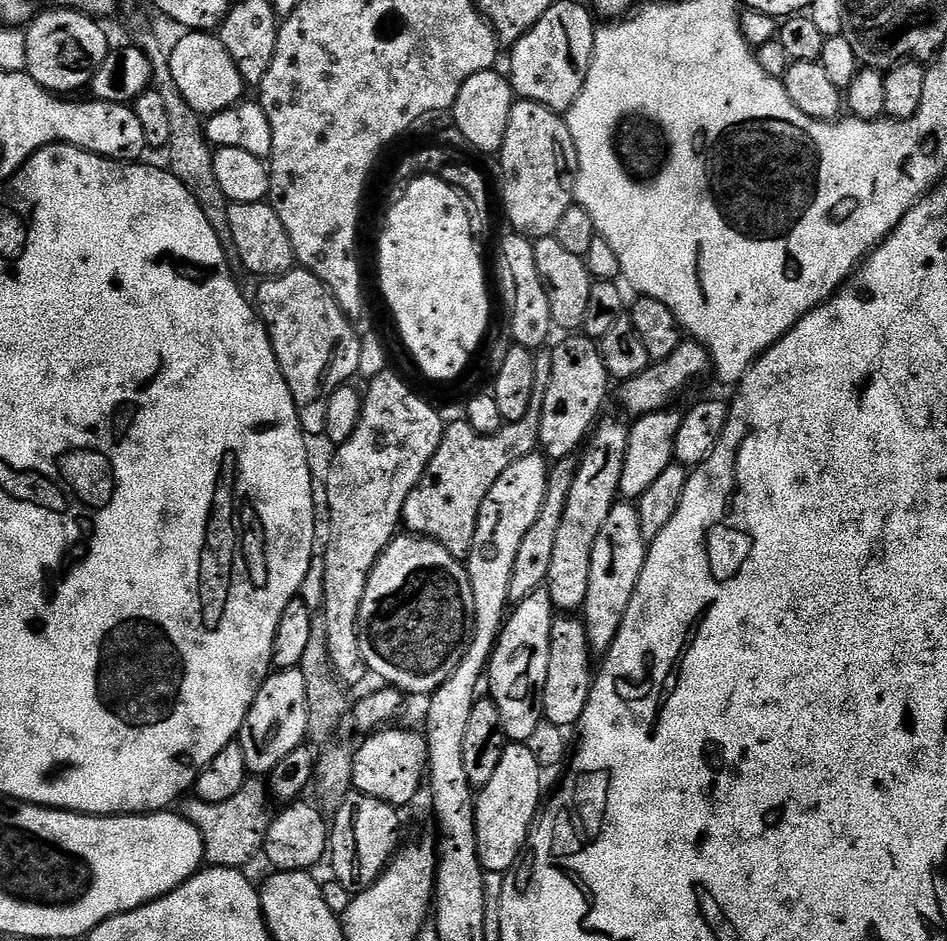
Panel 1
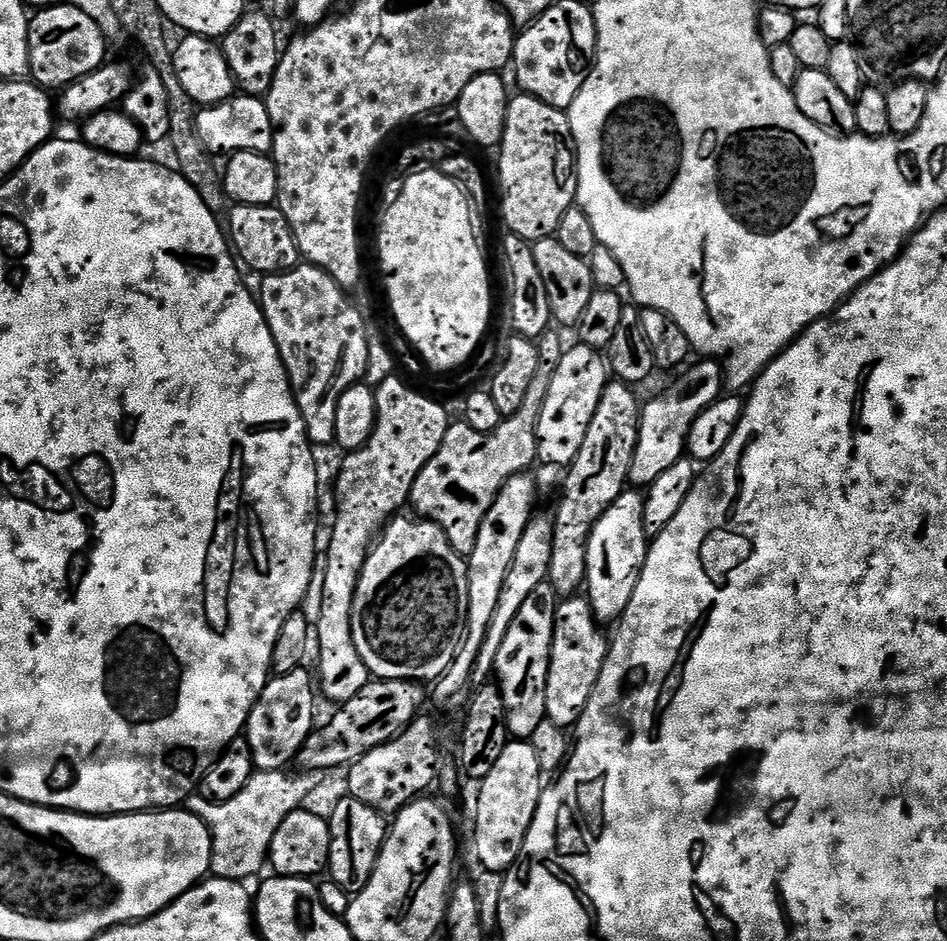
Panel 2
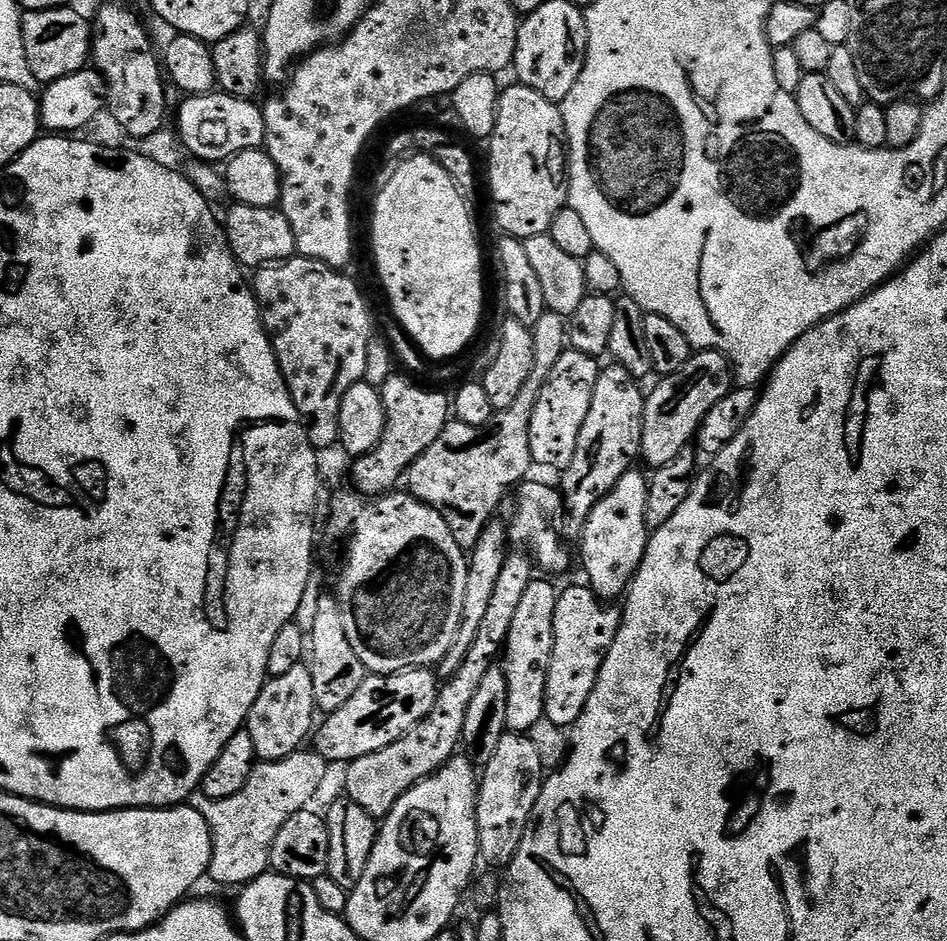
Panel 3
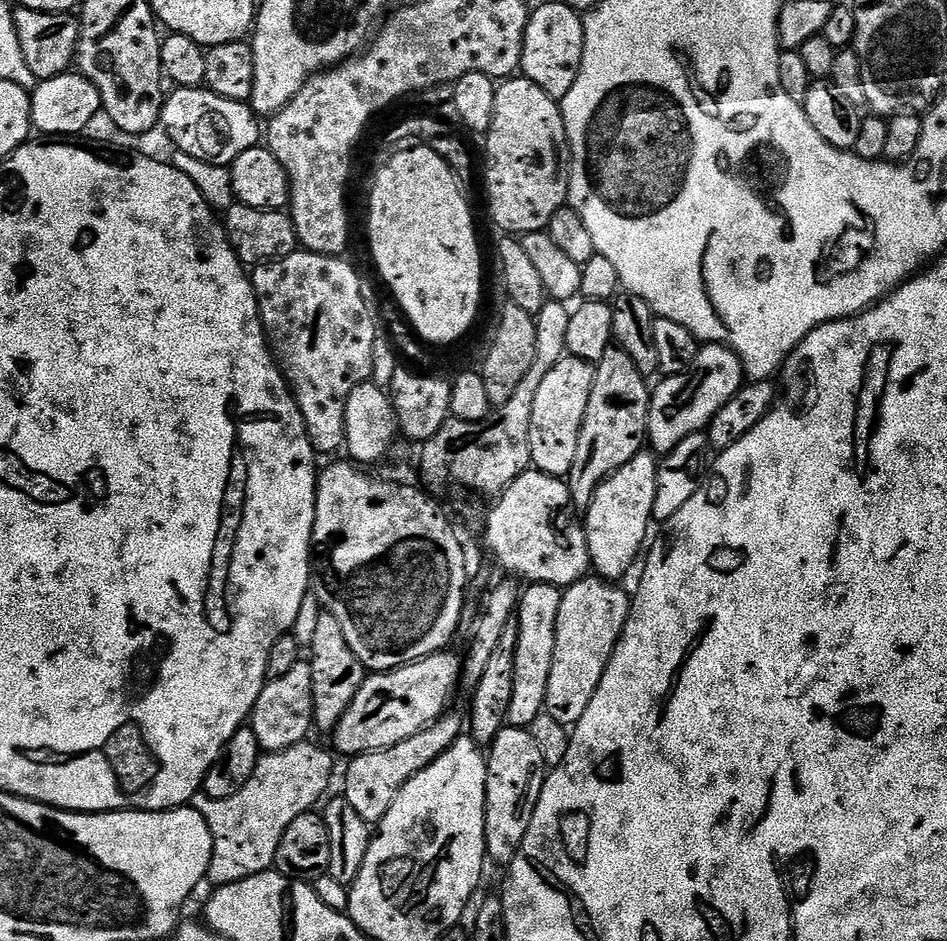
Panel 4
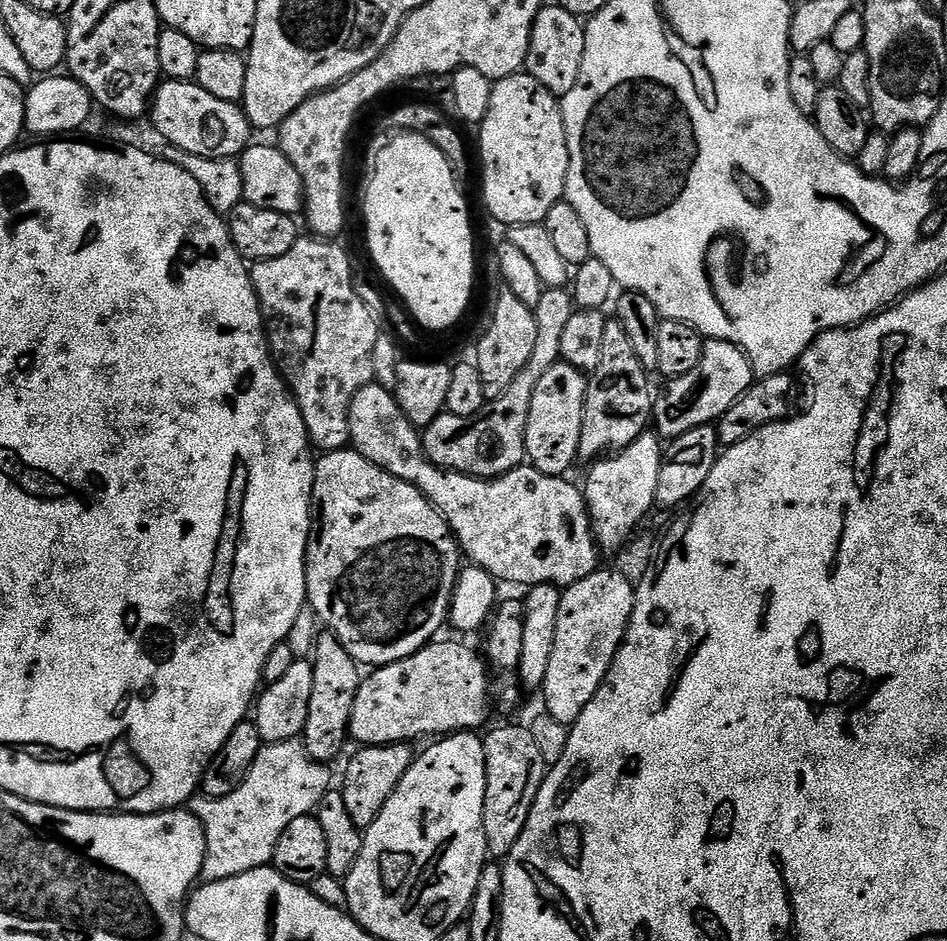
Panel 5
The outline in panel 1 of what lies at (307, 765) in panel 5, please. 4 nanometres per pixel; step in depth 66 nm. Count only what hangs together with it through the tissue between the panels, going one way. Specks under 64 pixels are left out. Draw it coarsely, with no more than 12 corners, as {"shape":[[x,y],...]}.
{"shape":[[249,778],[227,802],[188,798],[178,814],[202,834],[211,867],[261,855],[270,792]]}

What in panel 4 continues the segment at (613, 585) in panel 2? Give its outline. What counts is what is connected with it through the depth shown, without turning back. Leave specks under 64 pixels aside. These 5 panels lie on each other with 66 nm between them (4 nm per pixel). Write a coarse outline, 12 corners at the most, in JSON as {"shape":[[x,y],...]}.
{"shape":[[657,457],[601,482],[582,523],[599,579],[623,581],[645,551]]}

